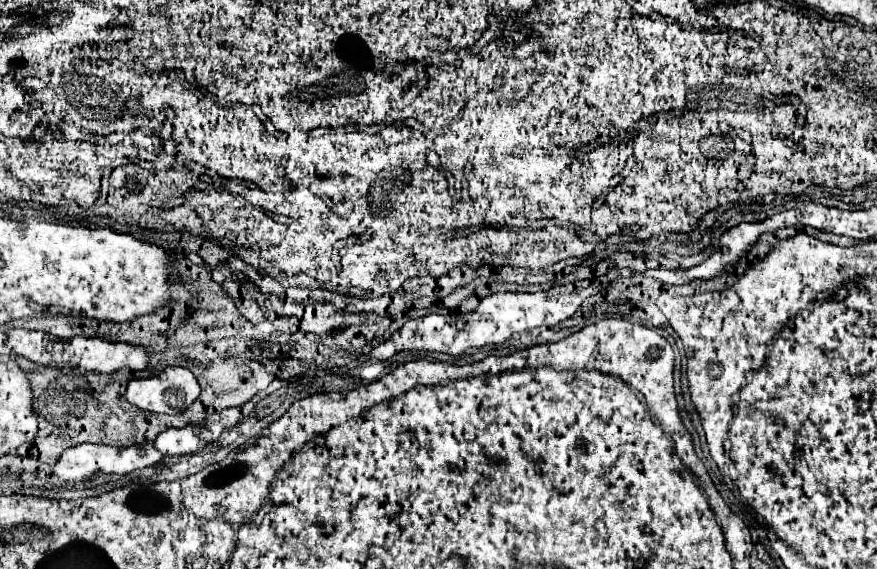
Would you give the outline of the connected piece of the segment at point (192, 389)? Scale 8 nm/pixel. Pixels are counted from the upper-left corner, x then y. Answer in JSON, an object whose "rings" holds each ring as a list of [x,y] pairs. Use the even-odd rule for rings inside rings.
{"rings":[[[167,366],[157,376],[131,380],[127,400],[141,410],[179,414],[199,398],[199,392],[199,382],[189,368]]]}

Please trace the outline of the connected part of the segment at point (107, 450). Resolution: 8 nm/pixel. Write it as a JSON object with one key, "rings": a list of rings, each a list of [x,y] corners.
{"rings":[[[77,444],[61,454],[53,472],[59,478],[69,482],[69,480],[85,480],[85,478],[91,478],[95,474],[127,474],[127,472],[133,472],[137,468],[159,464],[161,460],[163,460],[163,454],[153,444],[129,446],[129,448],[105,446],[105,444]]]}

